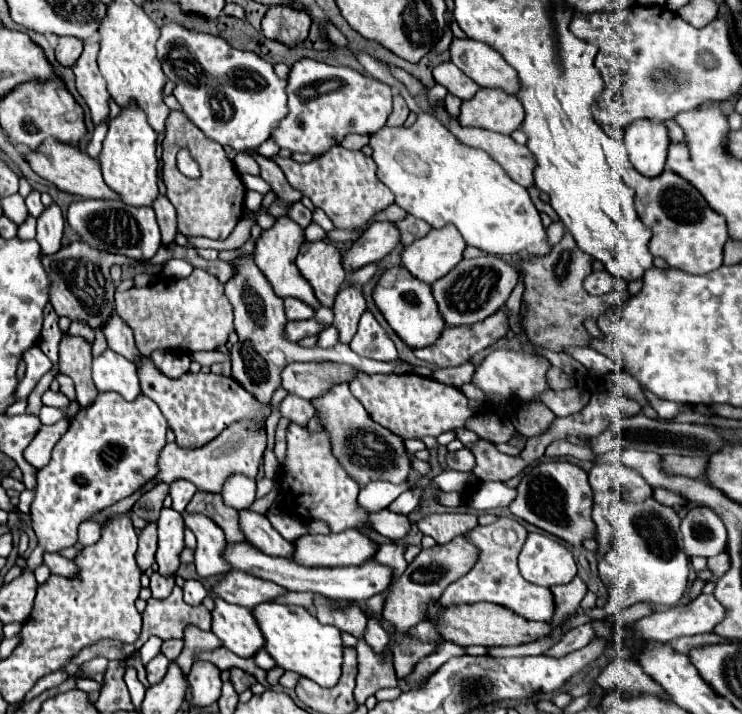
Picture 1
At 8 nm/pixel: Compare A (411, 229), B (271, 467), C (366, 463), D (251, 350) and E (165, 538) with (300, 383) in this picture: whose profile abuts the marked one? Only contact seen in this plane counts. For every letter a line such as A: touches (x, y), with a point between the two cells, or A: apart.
A: apart
B: apart
C: touches (331, 390)
D: touches (318, 362)
E: apart

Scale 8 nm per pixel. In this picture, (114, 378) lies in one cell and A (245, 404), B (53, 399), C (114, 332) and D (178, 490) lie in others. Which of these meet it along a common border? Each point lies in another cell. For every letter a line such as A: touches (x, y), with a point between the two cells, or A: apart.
A: touches (138, 379)
B: apart
C: touches (123, 356)
D: apart

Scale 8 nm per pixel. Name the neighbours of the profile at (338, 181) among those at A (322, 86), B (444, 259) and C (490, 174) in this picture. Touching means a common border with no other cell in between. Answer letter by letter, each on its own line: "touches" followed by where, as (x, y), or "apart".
A: touches (328, 150)
B: apart
C: touches (381, 179)

